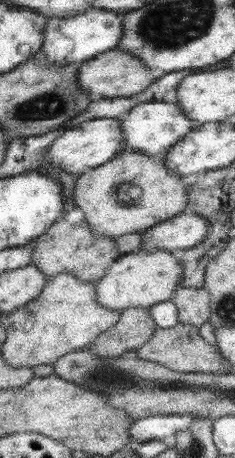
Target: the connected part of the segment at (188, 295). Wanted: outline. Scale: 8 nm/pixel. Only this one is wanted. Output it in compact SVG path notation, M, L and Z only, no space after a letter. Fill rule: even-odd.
M178 287L174 291L171 301L177 309L179 323L199 328L210 319L210 293L207 293L207 290L203 288L193 289Z

